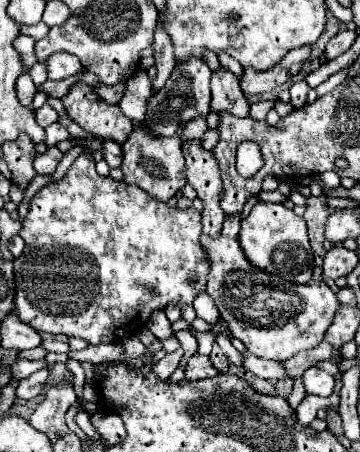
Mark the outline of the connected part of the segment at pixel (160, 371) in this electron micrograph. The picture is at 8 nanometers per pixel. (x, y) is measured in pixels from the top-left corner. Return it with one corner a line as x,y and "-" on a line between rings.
178,348
178,350
166,354
158,364
154,364
156,376
158,376
158,378
170,378
170,374
178,368
182,356
184,356
184,348

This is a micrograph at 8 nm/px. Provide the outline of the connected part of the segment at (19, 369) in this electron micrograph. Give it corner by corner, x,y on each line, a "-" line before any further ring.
16,360
10,368
12,368
12,378
22,380
22,378
28,378
30,374
34,374
36,370
48,368
48,362
46,360

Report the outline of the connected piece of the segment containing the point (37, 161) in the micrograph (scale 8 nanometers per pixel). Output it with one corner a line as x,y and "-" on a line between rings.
54,146
54,148
48,148
44,154
38,154
36,158
34,158
34,170
38,172
38,174
44,174
44,176
50,176
50,174
54,174
54,170
56,170
56,166
58,166
58,162
62,160
62,152

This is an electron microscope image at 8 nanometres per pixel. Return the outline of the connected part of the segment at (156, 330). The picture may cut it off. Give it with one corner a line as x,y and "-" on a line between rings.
158,310
158,312
152,312
152,316
148,318
148,330
156,336
156,338
168,338
168,336
174,336
172,328
170,328
170,322
164,314
164,310

